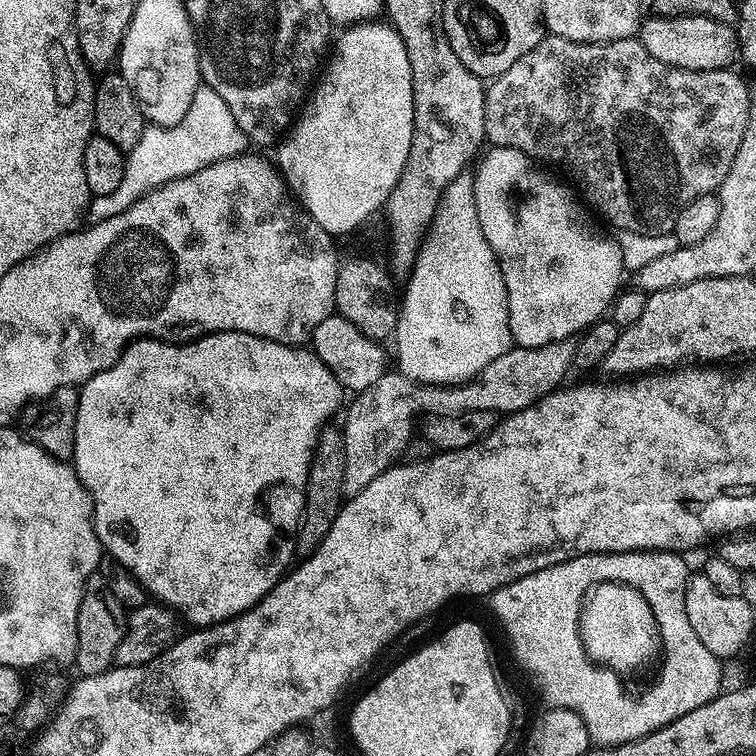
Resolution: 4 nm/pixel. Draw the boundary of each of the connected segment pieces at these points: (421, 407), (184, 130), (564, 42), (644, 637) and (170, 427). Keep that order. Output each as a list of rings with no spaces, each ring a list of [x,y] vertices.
[[[559,340],[554,344],[547,344],[541,348],[521,348],[513,346],[509,352],[502,354],[502,358],[494,358],[490,366],[482,369],[472,380],[463,384],[418,384],[415,380],[408,379],[407,376],[400,375],[399,371],[388,370],[378,382],[374,382],[372,388],[367,388],[364,392],[355,397],[352,405],[349,403],[348,417],[342,423],[344,433],[344,491],[348,496],[358,494],[378,474],[382,474],[387,468],[393,467],[401,459],[400,456],[409,451],[413,443],[412,423],[416,416],[428,416],[427,418],[439,418],[441,416],[457,416],[463,412],[473,412],[474,410],[490,410],[497,414],[511,414],[521,412],[524,408],[529,408],[531,404],[538,403],[544,396],[549,396],[551,392],[557,391],[565,383],[564,375],[568,371],[573,371],[575,343]]]
[[[202,86],[194,94],[194,102],[190,102],[190,110],[186,110],[182,122],[163,128],[160,124],[149,123],[144,129],[142,138],[138,138],[138,146],[134,146],[126,154],[124,161],[124,177],[109,196],[92,196],[86,209],[86,220],[89,225],[106,222],[116,214],[122,214],[134,202],[138,202],[147,192],[160,188],[172,180],[194,174],[206,166],[231,156],[239,156],[249,147],[248,135],[234,122],[234,114],[230,114],[230,106],[214,94],[214,90]]]
[[[548,34],[538,42],[538,46],[534,46],[534,50],[530,50],[530,54],[522,54],[522,58],[518,58],[518,62],[510,66],[510,70],[495,77],[487,85],[484,94],[486,98],[484,134],[489,145],[497,148],[513,148],[532,157],[541,165],[553,164],[554,167],[568,172],[567,179],[575,185],[579,195],[591,205],[594,212],[596,207],[595,215],[605,216],[616,230],[647,236],[667,236],[674,230],[674,222],[678,222],[678,214],[682,214],[687,204],[694,202],[694,198],[702,194],[710,194],[719,189],[726,174],[730,174],[730,166],[734,162],[734,154],[738,154],[738,146],[742,146],[742,134],[746,134],[746,122],[754,100],[753,97],[748,97],[748,88],[744,85],[743,78],[732,71],[719,68],[713,72],[695,72],[671,68],[666,66],[666,62],[658,62],[658,58],[650,58],[648,51],[636,38],[608,40],[605,44],[587,44]]]
[[[598,584],[587,593],[580,610],[580,637],[591,660],[621,674],[646,663],[658,648],[656,619],[646,598],[625,584]]]
[[[212,332],[208,336],[202,336],[199,340],[191,342],[169,342],[151,338],[133,340],[125,344],[124,352],[116,359],[116,364],[91,376],[79,389],[79,394],[80,409],[76,415],[76,425],[74,426],[74,454],[71,463],[75,467],[82,486],[92,495],[92,525],[100,539],[101,549],[107,555],[113,556],[118,562],[122,562],[122,566],[126,566],[132,571],[134,578],[138,578],[138,582],[142,582],[142,586],[149,594],[155,597],[159,603],[175,608],[187,623],[188,620],[192,623],[189,625],[211,626],[220,624],[223,620],[232,620],[235,616],[240,616],[246,610],[253,608],[286,575],[293,563],[292,556],[297,555],[296,531],[300,528],[300,515],[304,509],[304,490],[308,487],[308,468],[312,465],[312,454],[316,450],[316,440],[320,436],[321,428],[329,423],[333,419],[332,415],[339,410],[340,403],[342,403],[341,408],[345,403],[346,389],[338,382],[338,378],[334,378],[334,374],[330,374],[328,367],[316,357],[315,352],[307,347],[279,344],[273,340],[267,340],[261,336],[246,334],[245,332]]]

